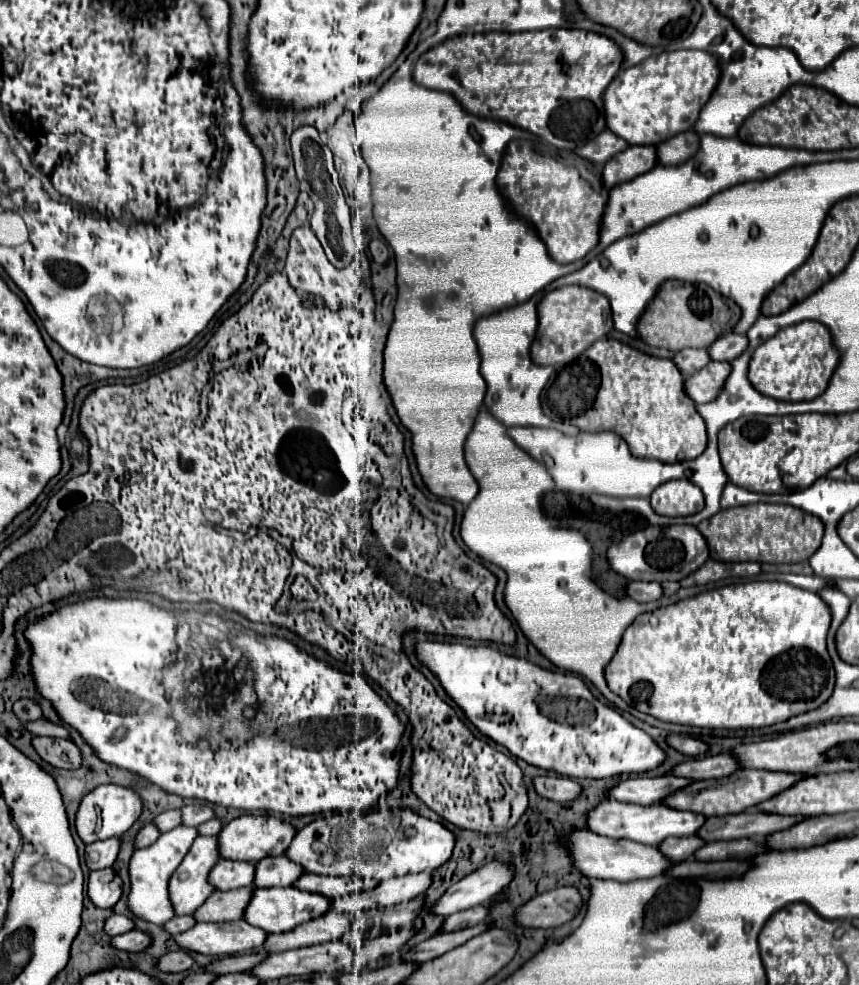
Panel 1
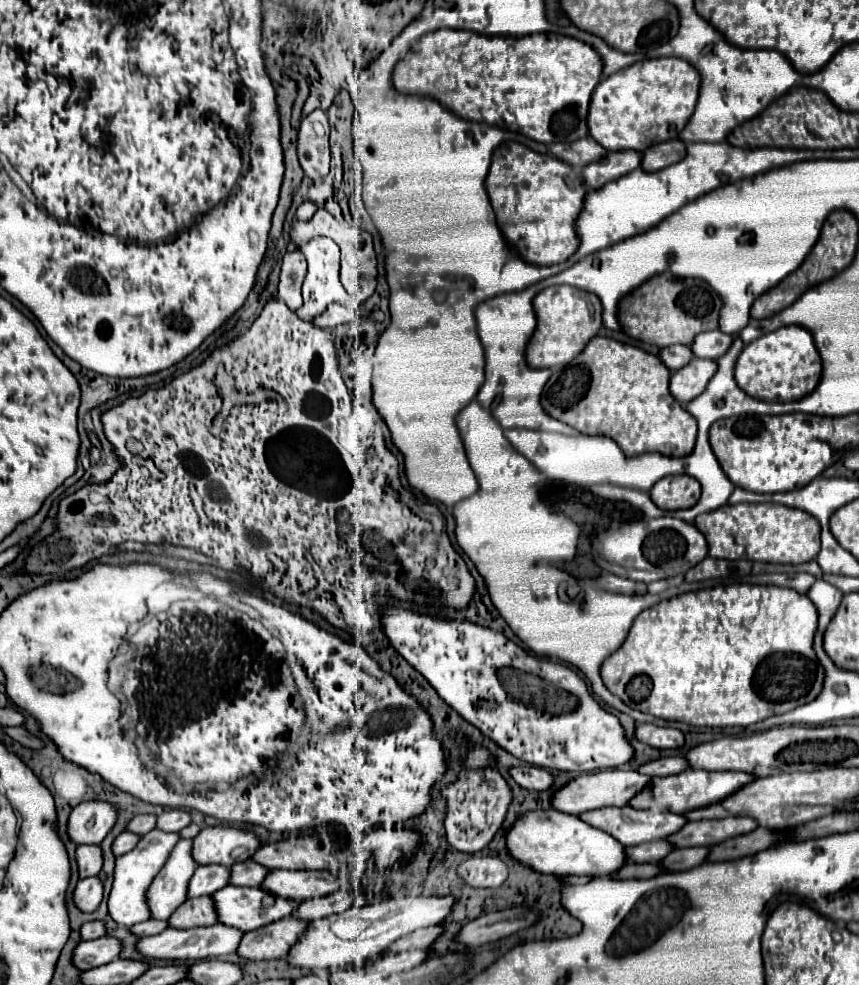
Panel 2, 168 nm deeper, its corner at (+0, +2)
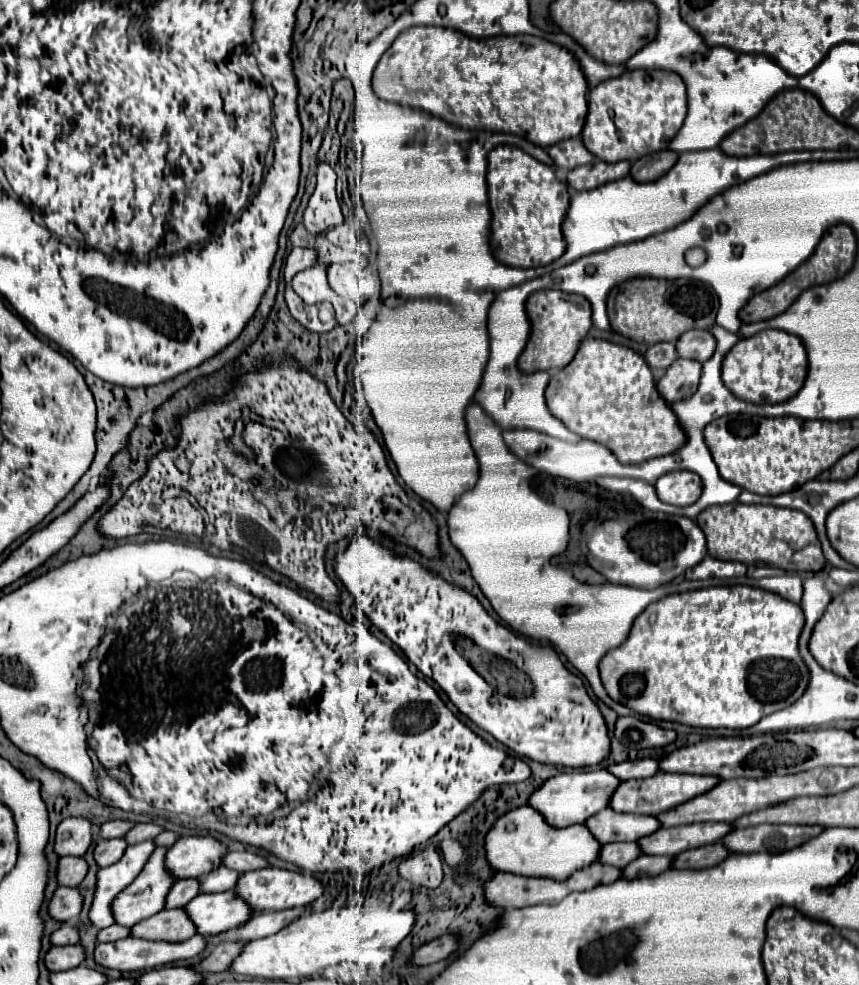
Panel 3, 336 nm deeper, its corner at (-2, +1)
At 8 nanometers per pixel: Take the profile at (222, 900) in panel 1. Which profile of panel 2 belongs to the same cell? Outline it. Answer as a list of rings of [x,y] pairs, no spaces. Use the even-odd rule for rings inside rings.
[[[195,897],[187,899],[169,919],[171,927],[175,929],[191,929],[191,927],[203,927],[203,925],[215,925],[217,923],[217,909],[213,909],[213,897]]]

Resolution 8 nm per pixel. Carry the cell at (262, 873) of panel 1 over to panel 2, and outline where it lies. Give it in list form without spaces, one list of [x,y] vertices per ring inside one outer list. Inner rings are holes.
[[[243,861],[231,867],[231,885],[243,885],[243,887],[255,887],[265,881],[265,865],[257,865],[257,861]]]

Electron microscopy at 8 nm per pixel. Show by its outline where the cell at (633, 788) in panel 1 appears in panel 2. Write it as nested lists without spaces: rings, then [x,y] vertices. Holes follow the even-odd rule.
[[[597,771],[597,773],[581,775],[553,795],[553,807],[569,815],[581,815],[583,811],[611,807],[611,805],[621,807],[621,805],[627,805],[637,793],[641,793],[641,789],[649,785],[649,781],[651,777],[645,777],[639,771]]]

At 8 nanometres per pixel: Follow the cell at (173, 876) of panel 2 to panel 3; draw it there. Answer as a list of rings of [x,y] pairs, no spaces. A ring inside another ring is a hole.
[[[155,848],[135,882],[131,882],[131,886],[121,890],[119,898],[115,898],[113,914],[119,926],[133,926],[135,922],[163,910],[165,896],[175,882],[165,870],[165,852],[167,848]]]

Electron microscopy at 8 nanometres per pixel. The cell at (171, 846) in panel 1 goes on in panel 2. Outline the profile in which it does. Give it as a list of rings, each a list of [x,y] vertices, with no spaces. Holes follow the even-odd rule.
[[[153,829],[141,837],[139,845],[133,851],[117,857],[115,881],[113,881],[113,889],[109,895],[109,915],[119,925],[133,927],[145,919],[151,919],[149,901],[147,901],[145,893],[149,891],[153,877],[157,877],[157,873],[161,871],[161,865],[165,865],[165,861],[169,859],[169,853],[173,851],[173,845],[177,845],[179,839],[181,839],[179,833],[165,833],[161,829]]]

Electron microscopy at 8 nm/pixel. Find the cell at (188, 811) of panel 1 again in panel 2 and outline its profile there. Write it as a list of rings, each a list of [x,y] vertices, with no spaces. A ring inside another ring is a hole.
[[[171,809],[159,815],[157,819],[157,829],[161,831],[181,831],[183,827],[187,827],[191,823],[191,813],[183,811],[183,809]]]

